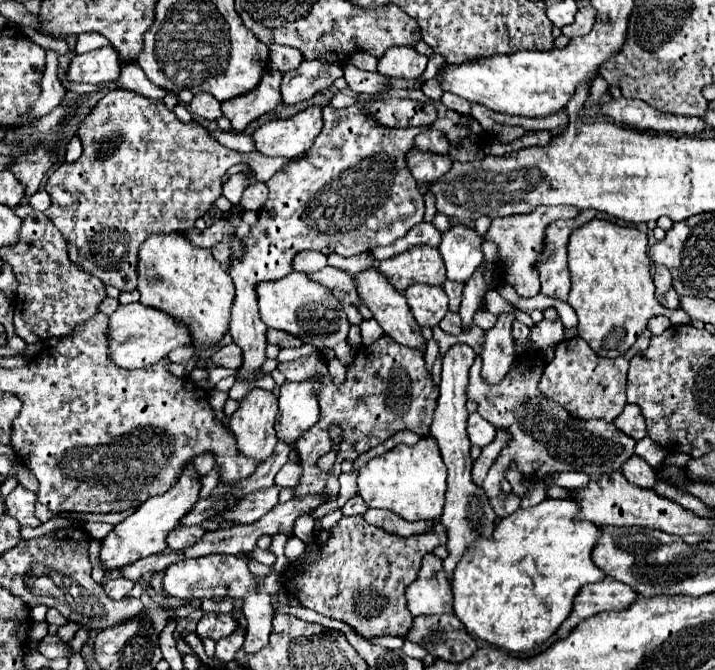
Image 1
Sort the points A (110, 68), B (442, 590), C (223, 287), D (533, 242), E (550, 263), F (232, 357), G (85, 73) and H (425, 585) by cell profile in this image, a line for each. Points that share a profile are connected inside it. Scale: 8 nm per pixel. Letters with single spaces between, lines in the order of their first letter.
A G
B H
C
D
E
F

